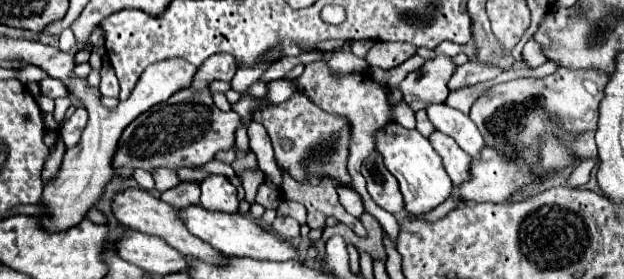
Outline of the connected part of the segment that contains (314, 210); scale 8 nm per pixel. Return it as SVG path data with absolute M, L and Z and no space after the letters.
M284 173L282 195L284 195L284 199L298 201L298 203L302 203L308 209L308 225L312 229L324 227L326 217L336 217L338 221L352 225L358 235L364 235L364 227L362 227L360 219L352 217L340 205L336 187L328 179L322 179L316 187L312 187L310 183L296 183L296 181L292 181L290 175Z

